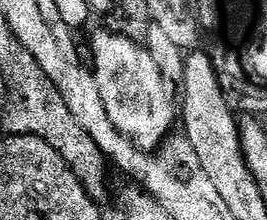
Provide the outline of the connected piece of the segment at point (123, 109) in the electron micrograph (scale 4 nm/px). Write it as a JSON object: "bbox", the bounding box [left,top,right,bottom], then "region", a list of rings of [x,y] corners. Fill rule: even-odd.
{"bbox":[91,28,175,147],"region":[[[104,28],[98,30],[93,38],[91,71],[95,93],[105,117],[138,147],[156,147],[170,133],[169,121],[175,118],[174,113],[172,116],[169,112],[169,94],[165,91],[167,79],[140,41],[113,34]]]}

